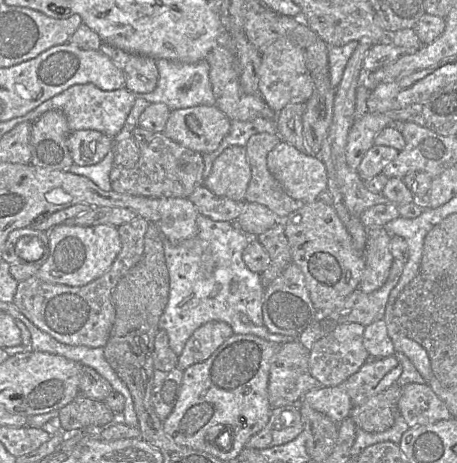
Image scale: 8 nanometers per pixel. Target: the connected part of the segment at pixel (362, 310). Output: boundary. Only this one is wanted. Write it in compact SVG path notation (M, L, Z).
M394 259L387 280L376 291L364 293L358 287L331 312L318 313L335 323L359 323L363 326L384 319L390 292L399 281L404 264Z

